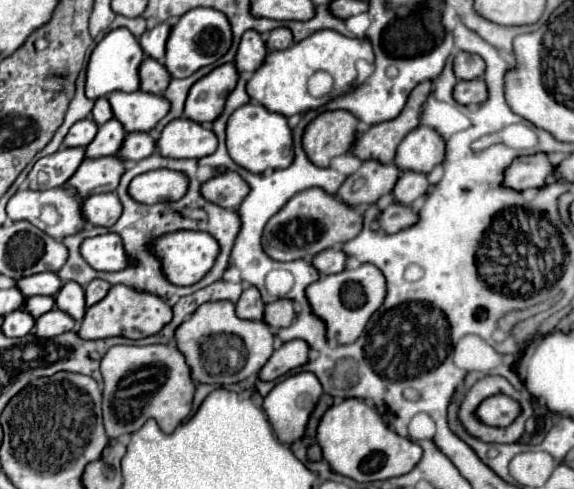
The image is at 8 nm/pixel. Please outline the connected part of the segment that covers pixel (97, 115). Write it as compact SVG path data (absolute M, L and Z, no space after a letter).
M102 97L102 99L96 99L94 101L94 109L92 109L92 117L98 125L104 125L110 117L112 117L112 109L110 109L110 103Z

